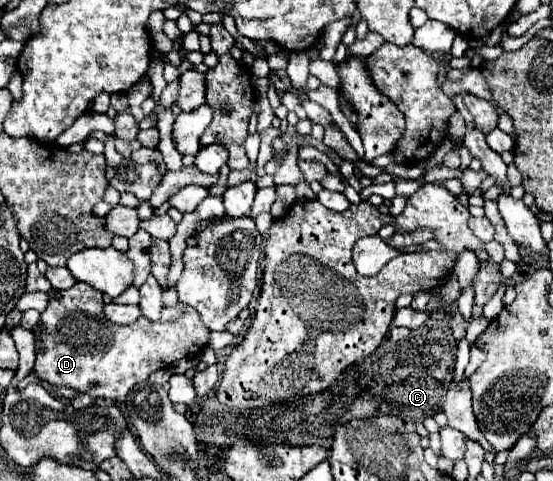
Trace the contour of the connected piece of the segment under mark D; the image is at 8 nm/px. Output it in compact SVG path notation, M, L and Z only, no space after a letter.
M77 282L73 288L59 292L57 298L51 298L49 306L41 312L41 318L39 318L41 346L39 348L35 346L33 372L39 380L49 382L53 386L73 388L91 398L123 402L127 392L135 384L145 382L155 370L167 368L169 364L173 364L179 358L193 356L193 354L201 352L203 346L207 344L209 330L203 326L197 310L193 310L191 306L185 306L183 302L177 302L175 306L169 306L169 308L173 308L173 310L163 310L163 316L157 322L149 322L149 318L139 316L137 322L133 322L129 326L113 326L113 322L109 322L103 314L103 294L93 290L85 282Z

